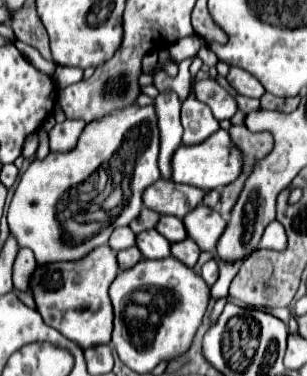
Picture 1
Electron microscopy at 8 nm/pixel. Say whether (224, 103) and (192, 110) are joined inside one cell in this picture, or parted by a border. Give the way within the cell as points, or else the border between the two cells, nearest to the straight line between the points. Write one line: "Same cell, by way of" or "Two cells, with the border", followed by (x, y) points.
Two cells, with the border (197, 79), (193, 83), (194, 98), (209, 106), (215, 119), (220, 122)

